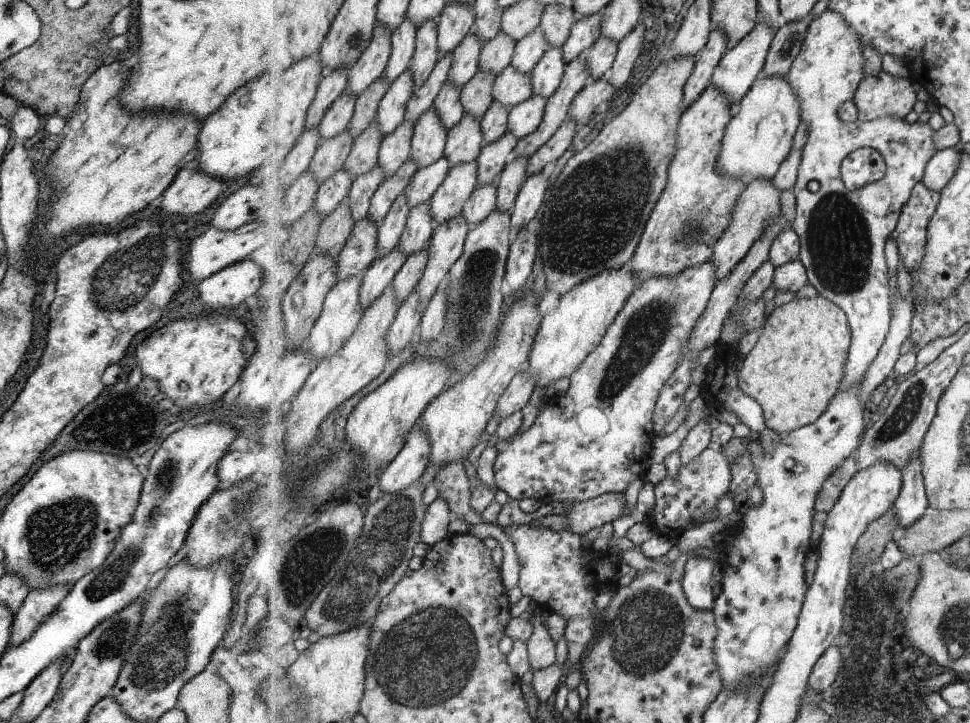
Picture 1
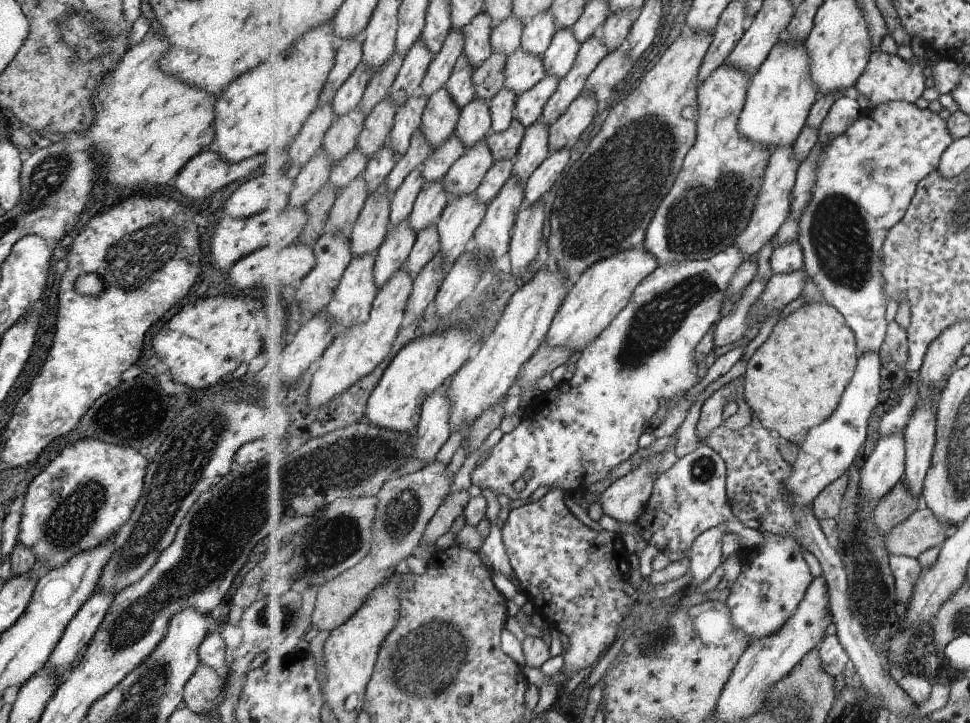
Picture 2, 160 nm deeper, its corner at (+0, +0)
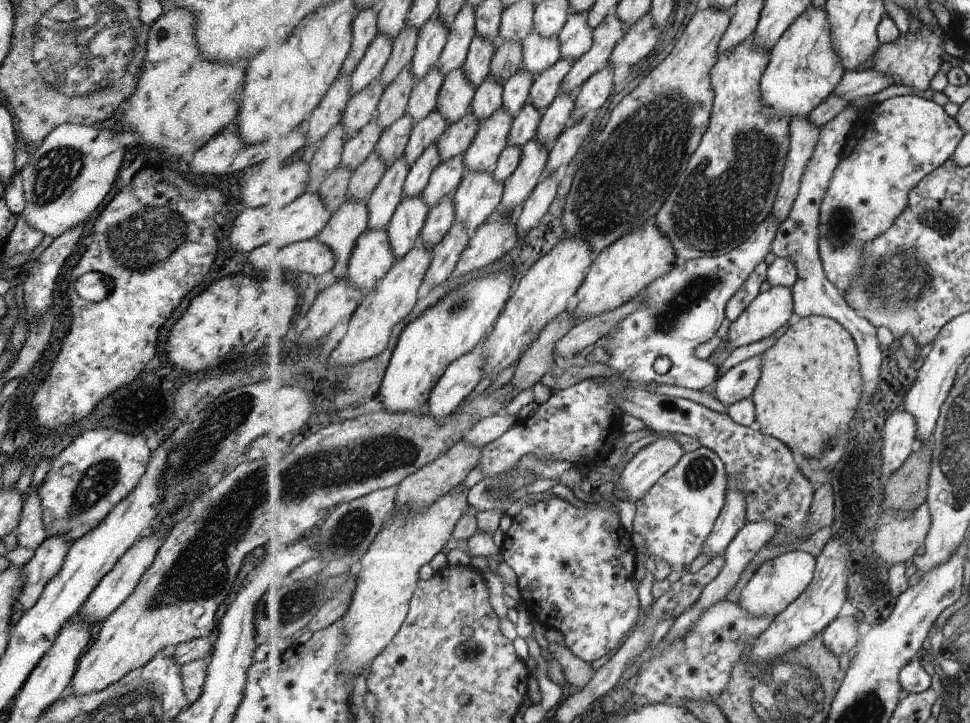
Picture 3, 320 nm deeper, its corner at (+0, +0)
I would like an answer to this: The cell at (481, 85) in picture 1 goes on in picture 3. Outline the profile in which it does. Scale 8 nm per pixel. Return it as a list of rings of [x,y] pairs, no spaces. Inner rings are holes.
[[[503,40],[491,61],[491,77],[505,84],[511,76],[523,68],[523,62],[524,44],[521,41]]]

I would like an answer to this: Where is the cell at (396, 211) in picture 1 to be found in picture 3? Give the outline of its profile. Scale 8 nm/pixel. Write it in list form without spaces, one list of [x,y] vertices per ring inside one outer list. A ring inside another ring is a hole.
[[[432,144],[410,168],[404,184],[405,197],[421,195],[429,184],[432,172],[442,163],[442,156],[437,144]]]

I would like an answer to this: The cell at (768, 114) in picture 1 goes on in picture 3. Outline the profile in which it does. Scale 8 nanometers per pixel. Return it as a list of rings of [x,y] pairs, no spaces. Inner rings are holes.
[[[826,5],[809,7],[770,50],[770,63],[761,79],[762,99],[770,115],[810,115],[844,79],[846,68],[834,47]]]

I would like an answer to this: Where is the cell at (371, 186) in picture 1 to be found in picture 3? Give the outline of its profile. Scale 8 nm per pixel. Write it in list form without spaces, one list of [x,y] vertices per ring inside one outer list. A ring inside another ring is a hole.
[[[407,112],[384,130],[376,151],[385,159],[388,168],[406,154],[414,125],[414,118]]]

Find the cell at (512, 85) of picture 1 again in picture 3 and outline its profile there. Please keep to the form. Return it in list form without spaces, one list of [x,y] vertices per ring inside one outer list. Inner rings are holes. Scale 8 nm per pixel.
[[[533,30],[522,43],[524,44],[523,69],[530,70],[535,77],[562,58],[559,36],[547,38]]]

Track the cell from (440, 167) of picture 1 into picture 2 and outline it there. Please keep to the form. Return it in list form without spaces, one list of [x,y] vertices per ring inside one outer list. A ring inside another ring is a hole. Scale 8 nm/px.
[[[453,134],[441,146],[433,149],[424,162],[423,174],[426,182],[437,182],[445,178],[449,169],[467,151],[466,144],[461,137]]]

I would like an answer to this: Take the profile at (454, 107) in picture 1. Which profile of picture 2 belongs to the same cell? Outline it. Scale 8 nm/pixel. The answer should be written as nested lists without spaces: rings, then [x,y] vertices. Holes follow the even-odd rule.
[[[464,52],[459,57],[453,69],[453,74],[447,82],[450,93],[461,108],[467,106],[476,97],[475,71],[476,68],[472,60],[468,57],[468,54]]]

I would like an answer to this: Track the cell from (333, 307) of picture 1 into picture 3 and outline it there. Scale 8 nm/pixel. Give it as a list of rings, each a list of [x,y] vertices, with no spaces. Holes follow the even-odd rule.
[[[367,229],[355,245],[347,278],[367,296],[395,264],[387,229]]]

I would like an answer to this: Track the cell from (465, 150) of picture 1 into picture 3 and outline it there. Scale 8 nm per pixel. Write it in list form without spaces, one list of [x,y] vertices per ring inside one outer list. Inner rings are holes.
[[[487,77],[476,90],[471,110],[481,122],[503,106],[504,84],[495,77]]]

